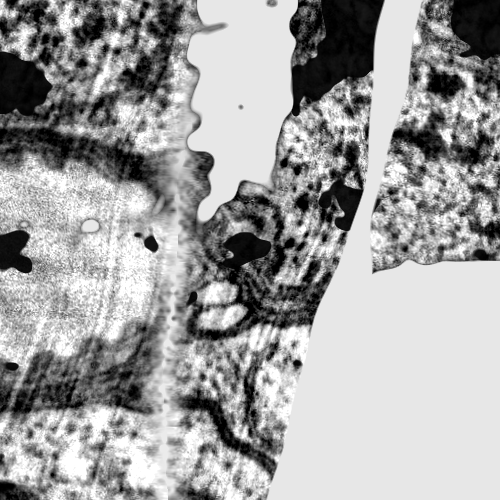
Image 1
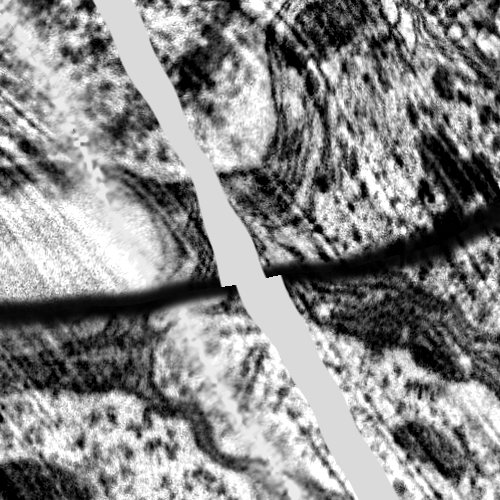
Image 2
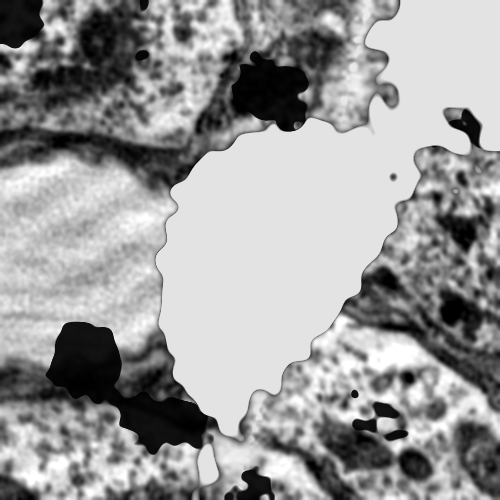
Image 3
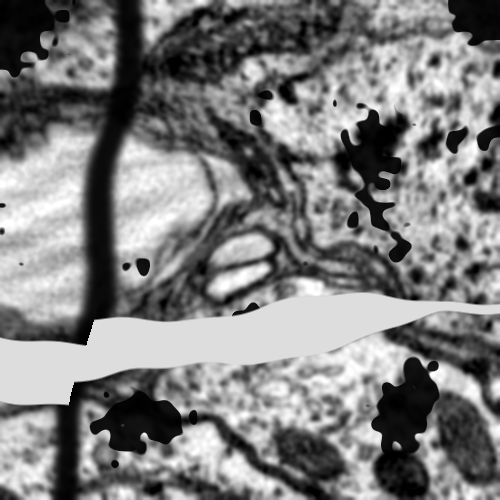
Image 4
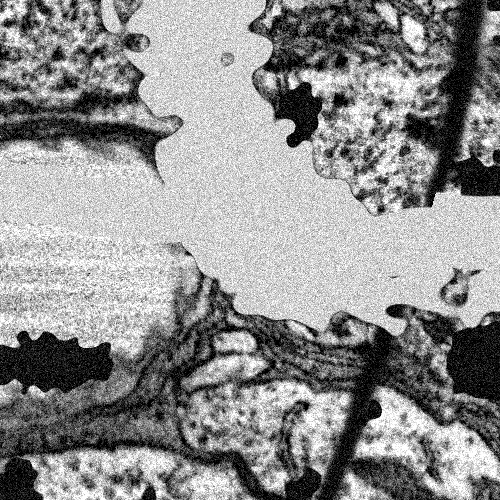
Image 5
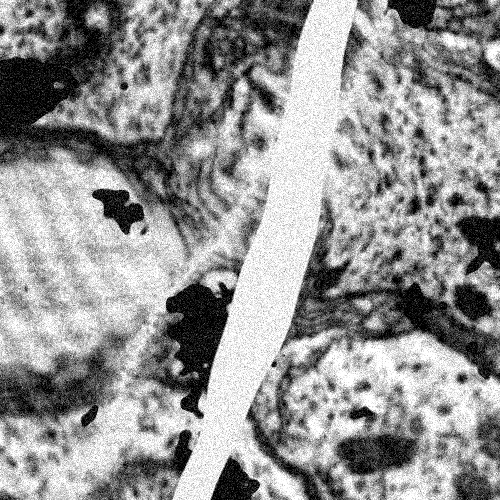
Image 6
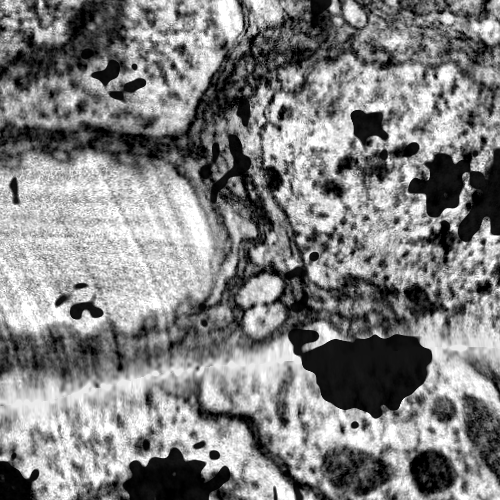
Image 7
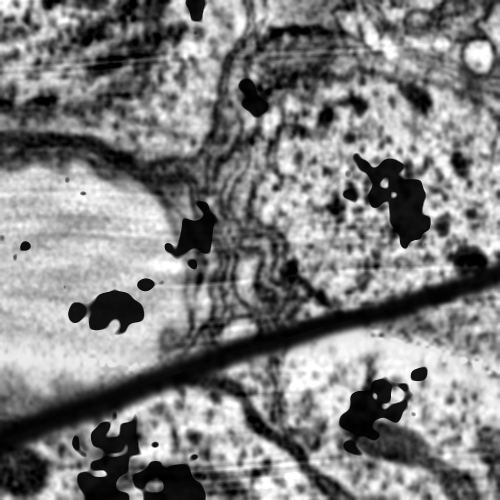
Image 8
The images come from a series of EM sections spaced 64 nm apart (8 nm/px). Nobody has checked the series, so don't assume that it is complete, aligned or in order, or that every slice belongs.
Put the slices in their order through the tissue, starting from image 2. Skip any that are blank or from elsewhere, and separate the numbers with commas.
2, 5, 1, 8, 6, 3, 7, 4

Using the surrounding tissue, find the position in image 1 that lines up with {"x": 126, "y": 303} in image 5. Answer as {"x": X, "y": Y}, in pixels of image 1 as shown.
{"x": 111, "y": 284}

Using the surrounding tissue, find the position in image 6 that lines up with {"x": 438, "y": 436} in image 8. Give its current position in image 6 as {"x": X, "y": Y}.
{"x": 446, "y": 435}

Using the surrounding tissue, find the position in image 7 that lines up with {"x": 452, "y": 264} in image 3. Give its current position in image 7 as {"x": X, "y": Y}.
{"x": 429, "y": 266}

